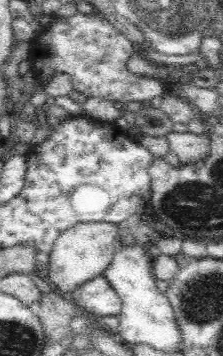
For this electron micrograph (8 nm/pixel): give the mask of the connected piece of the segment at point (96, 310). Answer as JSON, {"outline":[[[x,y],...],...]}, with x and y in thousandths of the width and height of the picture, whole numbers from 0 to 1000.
{"outline":[[[466,767],[399,789],[372,789],[345,812],[318,817],[309,837],[422,893],[448,885],[525,888],[547,862],[543,837],[498,806]]]}

